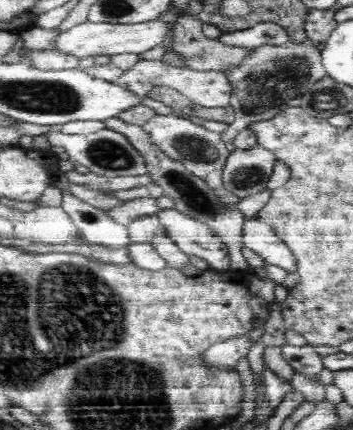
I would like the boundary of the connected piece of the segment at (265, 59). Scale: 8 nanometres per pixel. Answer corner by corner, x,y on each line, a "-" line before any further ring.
311,38
295,42
289,40
283,45
263,45
257,47
253,57
249,57
241,67
225,71
233,84
230,105
235,109
236,119
221,133
221,140
234,143
235,139
247,129
247,125
283,113
288,108
298,107
305,94
308,94
316,83
328,77
323,65
323,52
317,48

